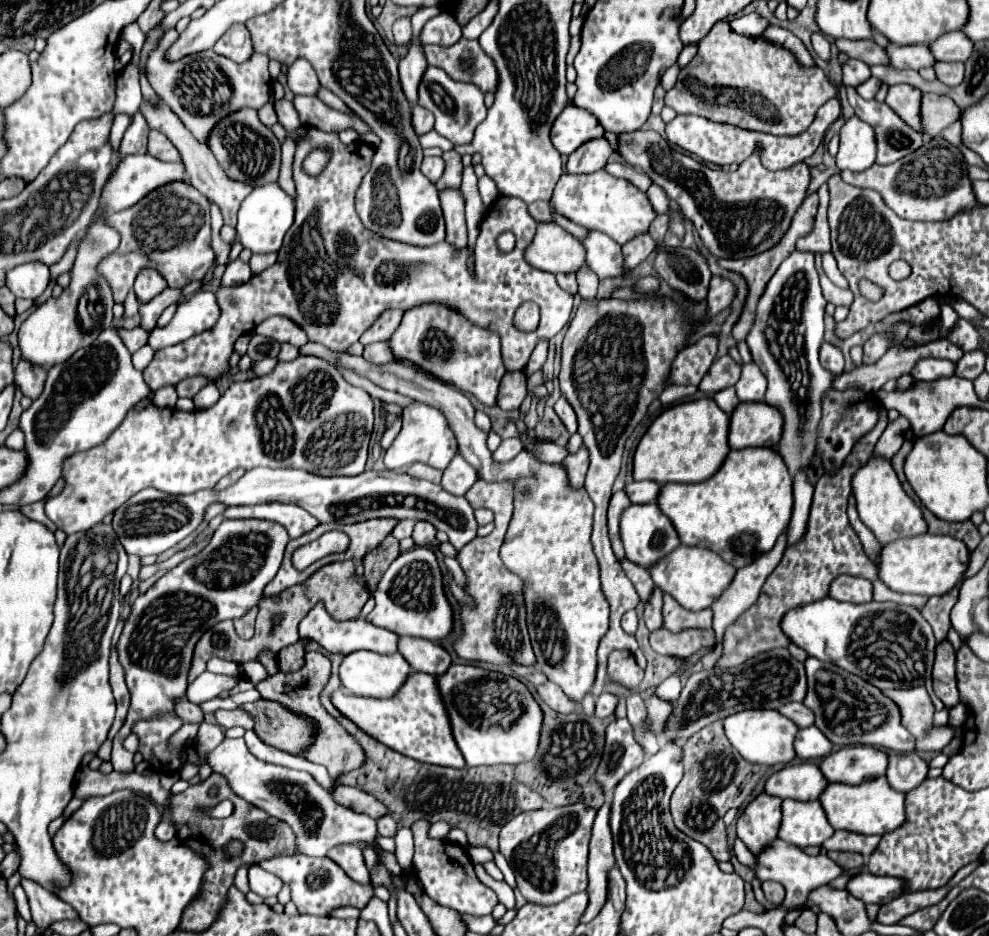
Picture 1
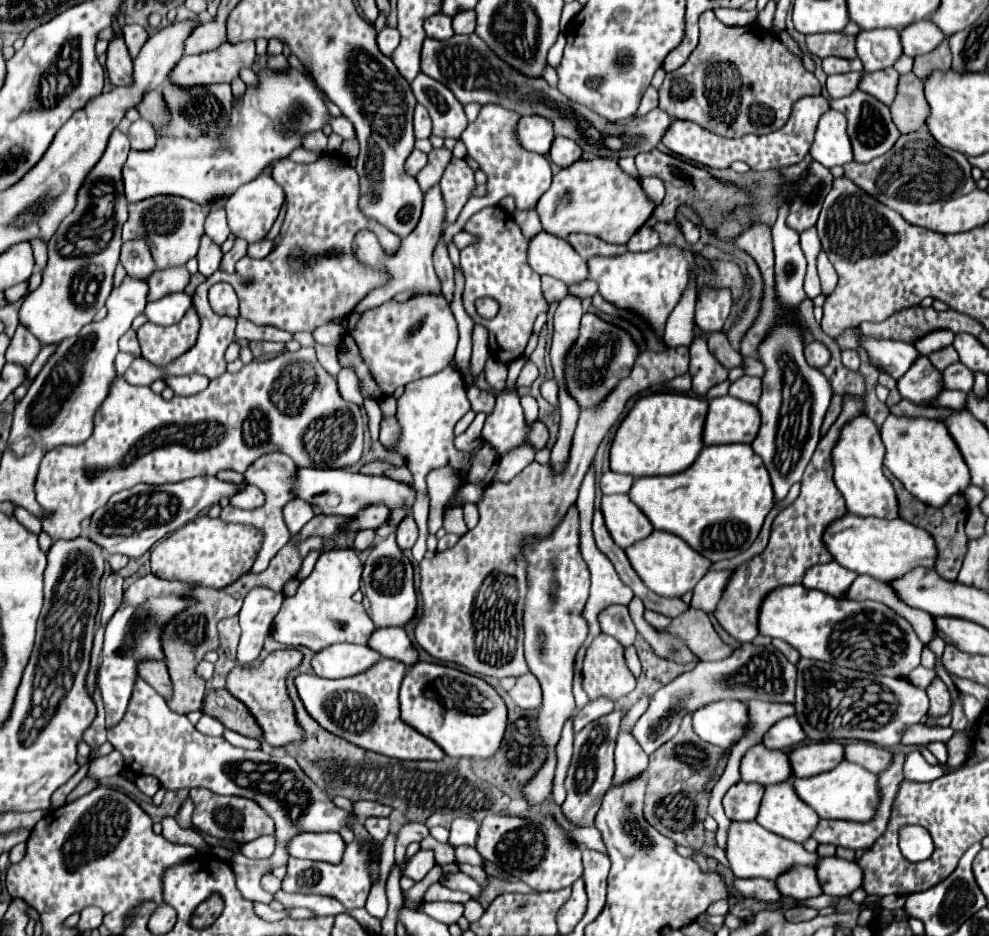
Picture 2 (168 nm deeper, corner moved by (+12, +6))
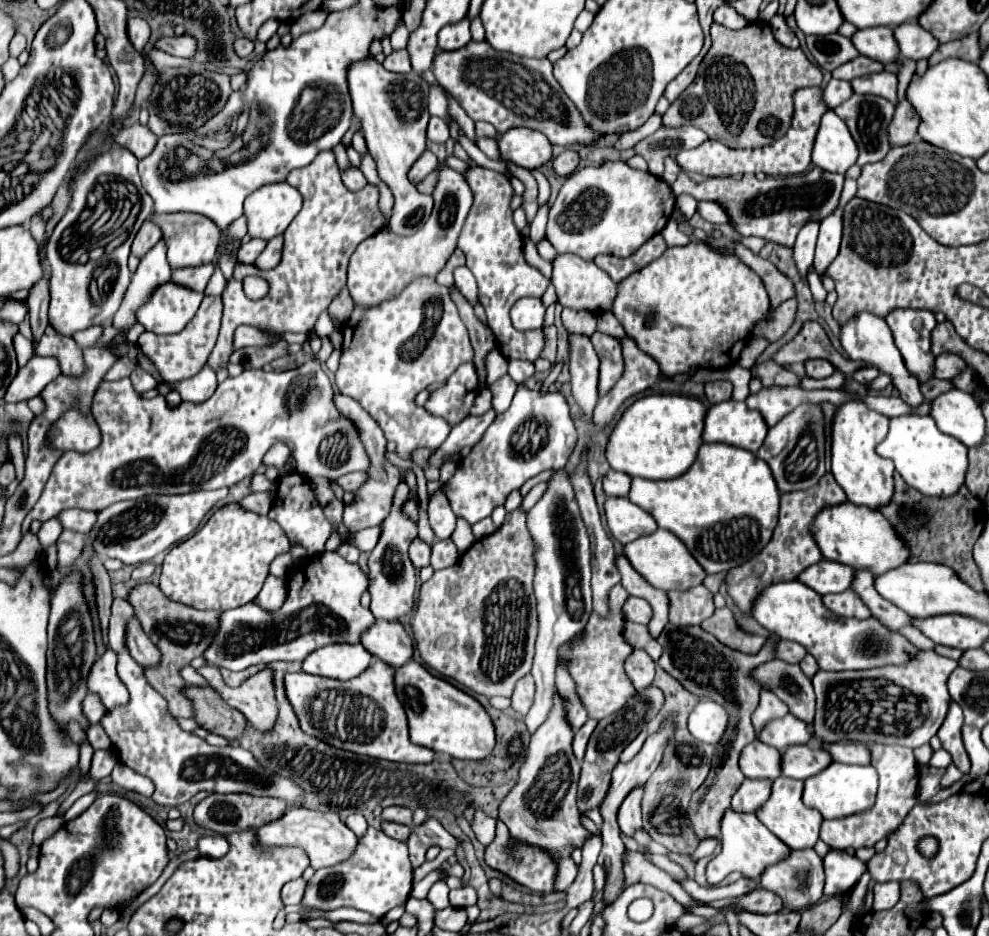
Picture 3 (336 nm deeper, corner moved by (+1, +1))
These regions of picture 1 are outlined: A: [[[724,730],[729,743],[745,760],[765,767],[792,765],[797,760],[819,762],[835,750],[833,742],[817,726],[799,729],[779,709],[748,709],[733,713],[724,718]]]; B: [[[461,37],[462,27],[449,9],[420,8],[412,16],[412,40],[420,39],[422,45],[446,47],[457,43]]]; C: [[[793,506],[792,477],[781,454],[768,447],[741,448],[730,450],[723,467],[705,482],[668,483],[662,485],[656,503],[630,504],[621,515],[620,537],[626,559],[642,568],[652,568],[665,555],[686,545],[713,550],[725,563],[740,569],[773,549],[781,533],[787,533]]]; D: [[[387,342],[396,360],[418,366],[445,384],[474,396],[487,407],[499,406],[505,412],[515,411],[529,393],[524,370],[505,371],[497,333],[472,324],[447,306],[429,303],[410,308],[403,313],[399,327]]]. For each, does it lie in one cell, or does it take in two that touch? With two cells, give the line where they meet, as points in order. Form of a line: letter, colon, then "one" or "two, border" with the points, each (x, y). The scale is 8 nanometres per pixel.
A: two, border (800, 729), (793, 740), (797, 759)
B: two, border (443, 8), (421, 27), (418, 38)
C: two, border (656, 503), (668, 517), (682, 544)
D: two, border (506, 373), (502, 376), (498, 385), (498, 405)

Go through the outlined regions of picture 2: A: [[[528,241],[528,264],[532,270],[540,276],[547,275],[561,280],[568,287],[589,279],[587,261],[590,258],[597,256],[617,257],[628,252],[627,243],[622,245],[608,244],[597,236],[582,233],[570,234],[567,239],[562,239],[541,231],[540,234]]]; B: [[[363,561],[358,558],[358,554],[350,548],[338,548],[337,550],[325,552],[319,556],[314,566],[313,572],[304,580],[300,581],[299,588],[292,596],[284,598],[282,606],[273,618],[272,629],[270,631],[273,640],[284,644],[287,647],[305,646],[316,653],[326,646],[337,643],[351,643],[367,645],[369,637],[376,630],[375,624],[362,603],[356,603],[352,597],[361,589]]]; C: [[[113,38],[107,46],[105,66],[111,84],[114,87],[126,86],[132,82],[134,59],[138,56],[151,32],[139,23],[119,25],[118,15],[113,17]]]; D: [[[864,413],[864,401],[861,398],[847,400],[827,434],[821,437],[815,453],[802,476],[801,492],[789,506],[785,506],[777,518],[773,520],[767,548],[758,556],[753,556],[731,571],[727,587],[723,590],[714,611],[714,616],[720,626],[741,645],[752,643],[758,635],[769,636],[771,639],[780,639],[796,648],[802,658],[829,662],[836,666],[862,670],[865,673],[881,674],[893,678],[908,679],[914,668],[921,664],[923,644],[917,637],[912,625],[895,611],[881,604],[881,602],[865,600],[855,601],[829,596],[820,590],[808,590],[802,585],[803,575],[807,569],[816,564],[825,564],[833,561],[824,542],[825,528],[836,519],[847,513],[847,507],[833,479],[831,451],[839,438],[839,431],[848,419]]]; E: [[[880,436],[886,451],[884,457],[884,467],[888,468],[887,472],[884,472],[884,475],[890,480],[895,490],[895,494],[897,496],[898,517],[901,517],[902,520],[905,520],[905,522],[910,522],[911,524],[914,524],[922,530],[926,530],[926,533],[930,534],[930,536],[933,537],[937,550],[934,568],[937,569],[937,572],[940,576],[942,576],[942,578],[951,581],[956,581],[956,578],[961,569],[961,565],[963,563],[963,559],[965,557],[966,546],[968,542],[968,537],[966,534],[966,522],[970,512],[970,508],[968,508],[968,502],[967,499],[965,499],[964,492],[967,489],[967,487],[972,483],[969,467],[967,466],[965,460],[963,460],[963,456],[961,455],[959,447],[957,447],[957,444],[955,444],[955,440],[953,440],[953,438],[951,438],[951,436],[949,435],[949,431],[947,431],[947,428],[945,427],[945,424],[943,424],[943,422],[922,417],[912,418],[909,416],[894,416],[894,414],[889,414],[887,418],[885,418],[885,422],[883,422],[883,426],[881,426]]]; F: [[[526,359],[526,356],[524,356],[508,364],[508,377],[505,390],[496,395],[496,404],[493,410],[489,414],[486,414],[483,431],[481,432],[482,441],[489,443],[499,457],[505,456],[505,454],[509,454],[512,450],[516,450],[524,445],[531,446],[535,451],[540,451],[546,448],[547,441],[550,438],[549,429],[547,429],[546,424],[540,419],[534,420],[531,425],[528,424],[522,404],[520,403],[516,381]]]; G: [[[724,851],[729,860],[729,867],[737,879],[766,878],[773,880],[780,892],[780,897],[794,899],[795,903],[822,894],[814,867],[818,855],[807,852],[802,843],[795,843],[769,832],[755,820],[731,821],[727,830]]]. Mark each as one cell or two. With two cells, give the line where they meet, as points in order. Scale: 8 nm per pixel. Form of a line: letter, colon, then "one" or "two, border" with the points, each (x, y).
A: two, border (567, 239), (566, 241), (586, 261)
B: one
C: two, border (122, 27), (121, 34), (124, 43), (129, 55), (133, 59)
D: two, border (801, 584), (781, 585), (772, 589), (762, 599), (756, 621), (759, 634)
E: two, border (888, 469), (913, 496), (930, 505), (943, 505), (955, 493), (963, 493)
F: one
G: two, border (813, 867), (796, 863), (781, 873), (774, 881)

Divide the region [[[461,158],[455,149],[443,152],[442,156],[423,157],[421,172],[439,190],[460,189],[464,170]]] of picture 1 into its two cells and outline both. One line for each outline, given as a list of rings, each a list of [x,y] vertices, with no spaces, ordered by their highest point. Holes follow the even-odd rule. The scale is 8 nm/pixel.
[[[455,149],[443,152],[443,160],[445,161],[445,173],[437,182],[436,188],[443,190],[444,188],[458,188],[462,182],[462,173],[464,166],[462,164],[462,156]]]
[[[442,156],[423,157],[421,172],[430,180],[431,183],[437,185],[440,178],[445,173],[445,161]]]

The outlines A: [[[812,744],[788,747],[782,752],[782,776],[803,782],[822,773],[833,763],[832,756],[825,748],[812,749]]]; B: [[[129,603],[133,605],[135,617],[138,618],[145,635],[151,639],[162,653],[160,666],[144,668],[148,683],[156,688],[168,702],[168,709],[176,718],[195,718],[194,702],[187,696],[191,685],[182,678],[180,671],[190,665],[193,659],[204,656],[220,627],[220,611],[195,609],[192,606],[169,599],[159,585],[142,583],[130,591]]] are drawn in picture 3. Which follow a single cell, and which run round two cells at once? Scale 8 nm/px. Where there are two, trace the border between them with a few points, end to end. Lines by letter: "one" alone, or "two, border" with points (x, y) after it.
A: one
B: one

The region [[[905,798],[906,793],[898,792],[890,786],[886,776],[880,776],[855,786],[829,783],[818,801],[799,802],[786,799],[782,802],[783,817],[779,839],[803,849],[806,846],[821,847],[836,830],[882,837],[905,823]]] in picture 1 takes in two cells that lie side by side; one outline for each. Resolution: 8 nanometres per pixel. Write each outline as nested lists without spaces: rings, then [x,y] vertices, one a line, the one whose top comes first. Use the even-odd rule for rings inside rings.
[[[880,776],[855,786],[829,783],[825,792],[818,798],[818,802],[821,803],[828,822],[835,831],[846,830],[856,834],[882,837],[905,823],[905,798],[906,793],[898,792],[890,786],[886,776]]]
[[[786,799],[782,802],[782,814],[779,839],[801,849],[806,846],[821,847],[835,832],[818,801]]]

